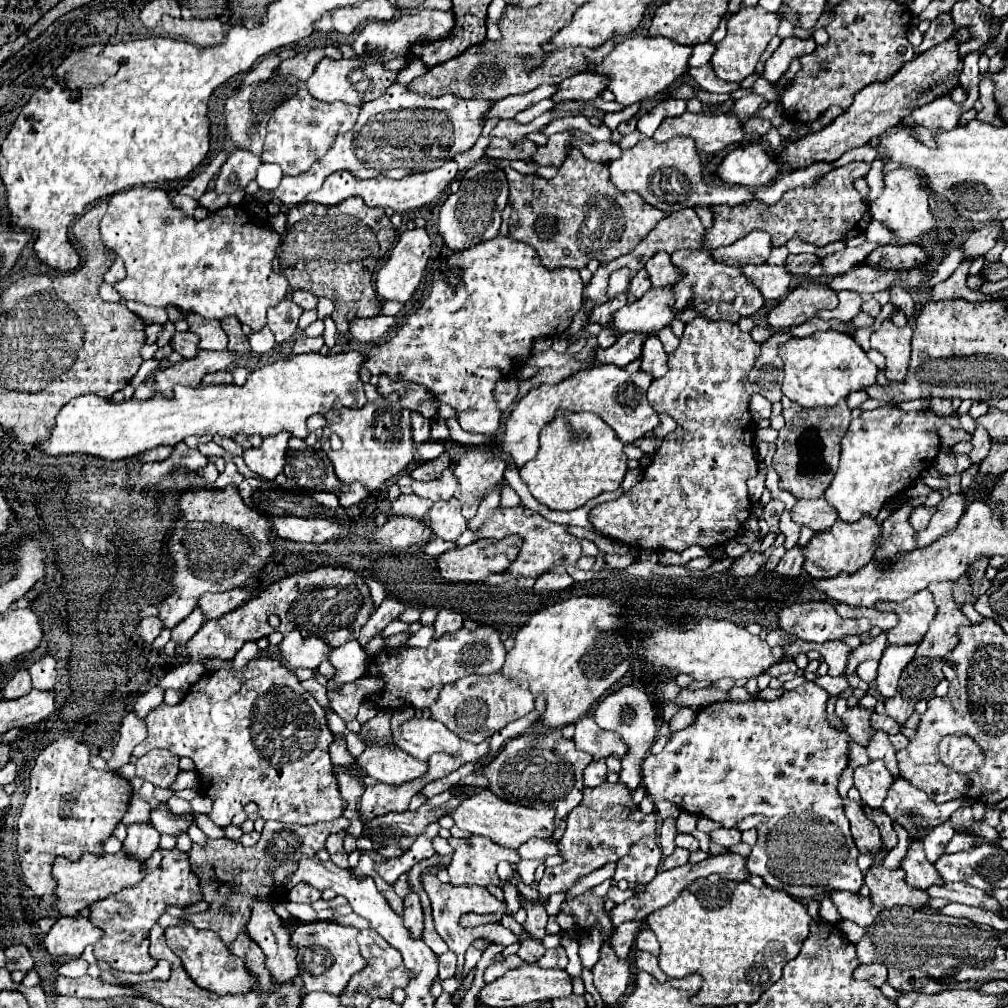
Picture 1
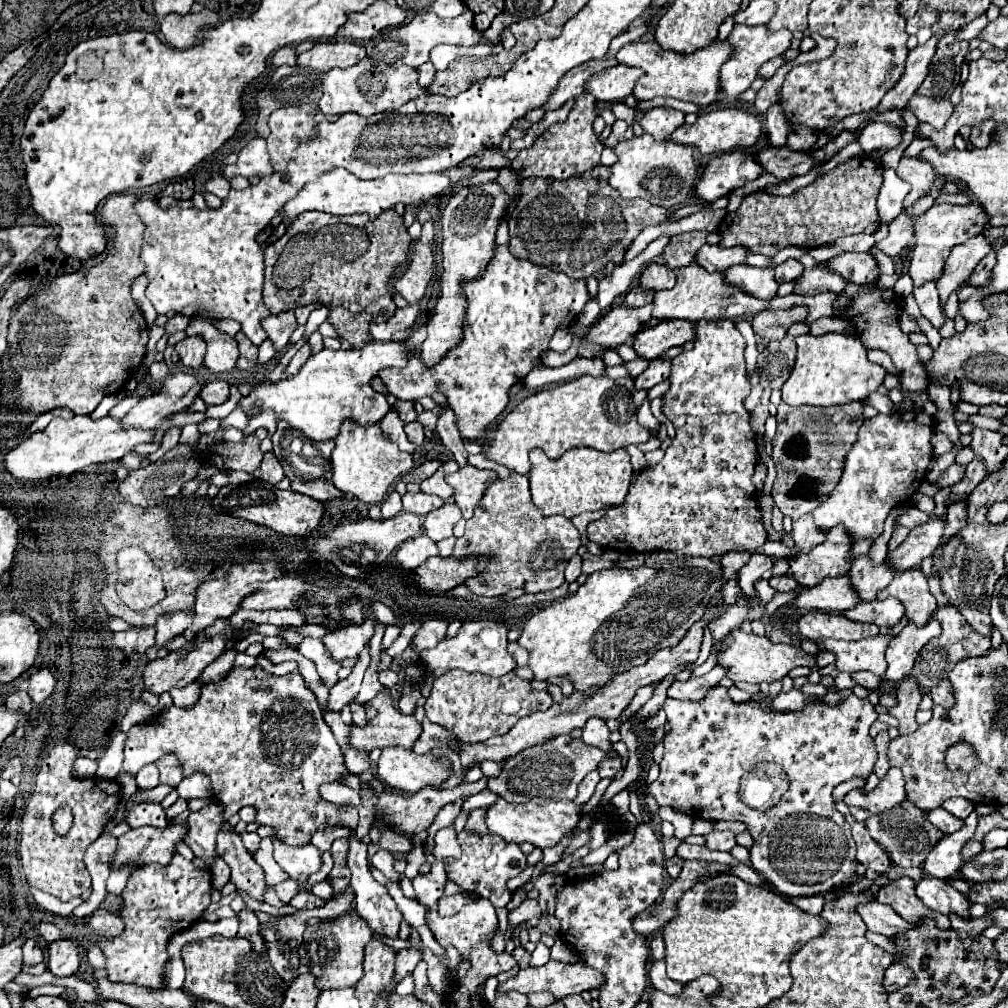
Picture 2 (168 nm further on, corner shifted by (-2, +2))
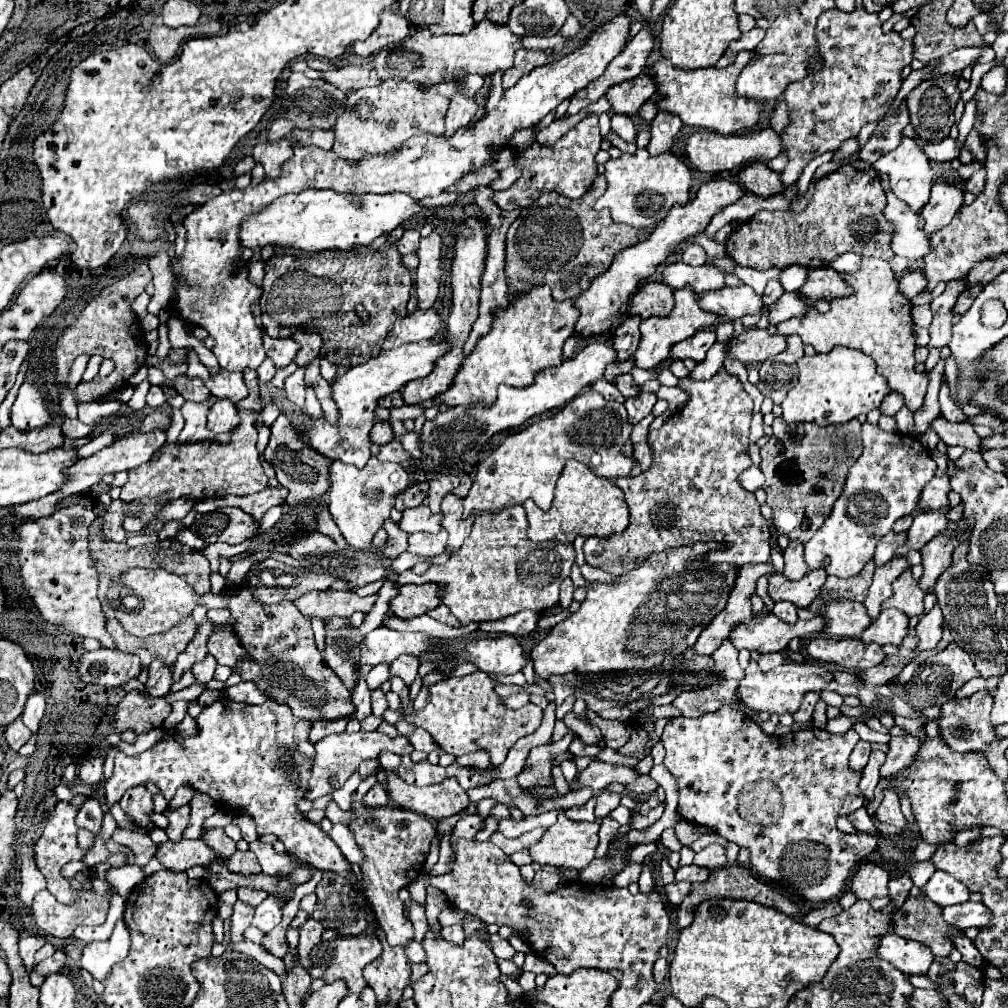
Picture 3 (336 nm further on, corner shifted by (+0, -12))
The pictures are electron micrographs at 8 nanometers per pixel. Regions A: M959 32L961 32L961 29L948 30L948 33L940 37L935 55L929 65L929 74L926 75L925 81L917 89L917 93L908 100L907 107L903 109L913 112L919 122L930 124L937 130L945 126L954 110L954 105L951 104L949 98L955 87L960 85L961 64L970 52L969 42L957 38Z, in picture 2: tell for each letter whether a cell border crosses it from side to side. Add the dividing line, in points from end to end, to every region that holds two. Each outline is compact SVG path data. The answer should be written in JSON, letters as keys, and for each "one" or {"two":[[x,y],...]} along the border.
{"A":{"two":[[916,93],[933,98],[945,97],[948,99]]}}

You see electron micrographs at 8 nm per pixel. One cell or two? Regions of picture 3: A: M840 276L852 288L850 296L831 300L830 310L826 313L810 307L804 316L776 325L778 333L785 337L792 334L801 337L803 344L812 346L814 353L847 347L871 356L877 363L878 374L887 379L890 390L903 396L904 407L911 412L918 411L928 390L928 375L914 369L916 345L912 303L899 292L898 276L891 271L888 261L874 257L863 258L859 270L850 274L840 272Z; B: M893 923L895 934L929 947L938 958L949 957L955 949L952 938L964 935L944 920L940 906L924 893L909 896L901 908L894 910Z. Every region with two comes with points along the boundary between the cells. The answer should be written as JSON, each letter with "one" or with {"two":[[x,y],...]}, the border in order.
{"A":"one","B":"one"}

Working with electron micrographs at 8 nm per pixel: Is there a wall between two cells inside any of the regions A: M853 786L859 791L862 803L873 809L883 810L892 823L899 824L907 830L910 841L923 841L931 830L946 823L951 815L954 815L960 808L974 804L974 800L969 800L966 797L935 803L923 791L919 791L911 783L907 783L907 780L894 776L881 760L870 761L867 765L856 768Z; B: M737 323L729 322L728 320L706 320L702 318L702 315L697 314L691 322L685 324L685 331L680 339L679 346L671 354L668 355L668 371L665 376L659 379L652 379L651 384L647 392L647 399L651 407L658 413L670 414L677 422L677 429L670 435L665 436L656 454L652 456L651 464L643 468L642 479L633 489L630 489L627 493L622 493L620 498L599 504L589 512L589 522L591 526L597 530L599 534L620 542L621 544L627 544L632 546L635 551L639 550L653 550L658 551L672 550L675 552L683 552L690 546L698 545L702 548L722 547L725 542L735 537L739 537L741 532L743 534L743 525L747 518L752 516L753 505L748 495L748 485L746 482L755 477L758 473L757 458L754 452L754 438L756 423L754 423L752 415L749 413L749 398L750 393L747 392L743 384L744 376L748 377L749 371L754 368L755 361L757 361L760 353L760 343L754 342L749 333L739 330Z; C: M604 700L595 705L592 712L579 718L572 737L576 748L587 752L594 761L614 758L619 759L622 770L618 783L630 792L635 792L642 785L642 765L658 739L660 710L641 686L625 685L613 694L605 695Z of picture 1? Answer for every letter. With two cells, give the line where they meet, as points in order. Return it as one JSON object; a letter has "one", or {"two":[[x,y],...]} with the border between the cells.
{"A":{"two":[[896,777],[880,805],[881,808]]},"B":"one","C":{"two":[[591,713],[592,718],[601,727],[615,732],[626,745],[627,750],[621,761]]}}

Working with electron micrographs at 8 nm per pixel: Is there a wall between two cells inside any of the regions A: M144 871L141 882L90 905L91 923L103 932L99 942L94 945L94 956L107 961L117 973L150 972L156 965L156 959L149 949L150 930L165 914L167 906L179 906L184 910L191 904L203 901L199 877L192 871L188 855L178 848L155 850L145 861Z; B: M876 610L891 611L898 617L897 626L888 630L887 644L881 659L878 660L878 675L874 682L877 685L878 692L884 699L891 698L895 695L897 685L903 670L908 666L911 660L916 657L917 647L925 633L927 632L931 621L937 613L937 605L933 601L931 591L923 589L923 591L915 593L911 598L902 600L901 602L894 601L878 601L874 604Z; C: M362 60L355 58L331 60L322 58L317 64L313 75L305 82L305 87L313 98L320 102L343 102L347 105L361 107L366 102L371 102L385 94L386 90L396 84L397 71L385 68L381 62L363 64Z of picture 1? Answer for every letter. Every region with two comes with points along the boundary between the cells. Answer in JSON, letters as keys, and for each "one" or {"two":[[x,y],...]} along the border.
{"A":"one","B":{"two":[[918,643],[903,644],[888,645]]},"C":"one"}

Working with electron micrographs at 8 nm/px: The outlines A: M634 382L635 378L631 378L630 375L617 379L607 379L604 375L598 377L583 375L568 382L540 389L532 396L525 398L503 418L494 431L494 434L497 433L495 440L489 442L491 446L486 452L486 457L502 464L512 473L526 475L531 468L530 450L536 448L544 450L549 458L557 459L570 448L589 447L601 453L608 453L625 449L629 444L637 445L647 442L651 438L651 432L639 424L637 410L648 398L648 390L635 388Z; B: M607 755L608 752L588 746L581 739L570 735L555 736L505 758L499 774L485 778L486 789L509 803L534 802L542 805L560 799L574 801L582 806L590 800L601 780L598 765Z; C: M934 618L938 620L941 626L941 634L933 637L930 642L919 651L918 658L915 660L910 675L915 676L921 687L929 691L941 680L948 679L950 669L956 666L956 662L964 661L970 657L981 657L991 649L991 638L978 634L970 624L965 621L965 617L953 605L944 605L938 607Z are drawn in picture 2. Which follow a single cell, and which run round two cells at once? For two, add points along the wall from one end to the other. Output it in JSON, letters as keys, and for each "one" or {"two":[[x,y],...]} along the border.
{"A":"one","B":{"two":[[597,769],[593,769],[580,782],[574,801]]},"C":"one"}

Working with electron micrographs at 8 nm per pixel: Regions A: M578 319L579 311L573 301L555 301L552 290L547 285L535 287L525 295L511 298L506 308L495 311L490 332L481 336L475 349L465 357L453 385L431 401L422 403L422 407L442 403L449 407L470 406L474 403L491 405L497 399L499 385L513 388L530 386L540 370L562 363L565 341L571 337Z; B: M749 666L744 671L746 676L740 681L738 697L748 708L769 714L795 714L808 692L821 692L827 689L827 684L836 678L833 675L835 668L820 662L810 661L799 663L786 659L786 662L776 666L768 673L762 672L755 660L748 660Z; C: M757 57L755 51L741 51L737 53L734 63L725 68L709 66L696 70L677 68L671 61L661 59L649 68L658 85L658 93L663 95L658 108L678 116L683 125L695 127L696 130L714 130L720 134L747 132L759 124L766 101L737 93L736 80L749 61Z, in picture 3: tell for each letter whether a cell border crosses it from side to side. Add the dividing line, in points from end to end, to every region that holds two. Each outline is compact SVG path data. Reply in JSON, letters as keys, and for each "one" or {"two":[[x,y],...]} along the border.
{"A":"one","B":"one","C":"one"}

